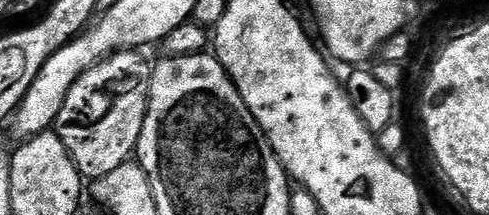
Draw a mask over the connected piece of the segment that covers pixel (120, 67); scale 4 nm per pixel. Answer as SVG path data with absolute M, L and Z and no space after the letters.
M137 50L117 52L100 60L71 86L57 115L55 131L67 146L70 158L86 181L110 176L119 166L130 163L136 153L149 109L151 64Z

